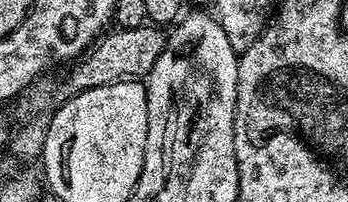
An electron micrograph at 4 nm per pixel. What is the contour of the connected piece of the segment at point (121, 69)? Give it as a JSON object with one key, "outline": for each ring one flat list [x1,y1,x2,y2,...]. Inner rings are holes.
{"outline":[[153,24,139,28,113,28,93,43,91,49,76,63,73,75,54,92,54,103,60,104,87,92,91,88,99,88,116,82,148,79,151,68,155,68,155,60,165,51,167,34,164,29]]}

